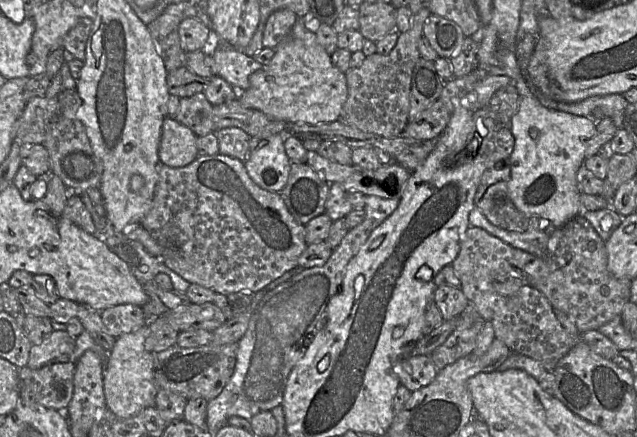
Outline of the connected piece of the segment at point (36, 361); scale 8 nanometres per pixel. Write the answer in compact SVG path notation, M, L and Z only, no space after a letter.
M53 330L41 343L32 345L28 367L40 369L61 355L71 356L74 349L75 339L67 331Z

